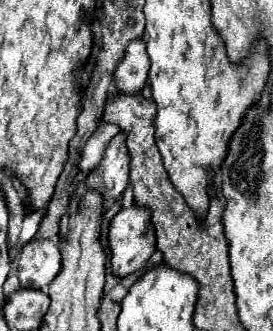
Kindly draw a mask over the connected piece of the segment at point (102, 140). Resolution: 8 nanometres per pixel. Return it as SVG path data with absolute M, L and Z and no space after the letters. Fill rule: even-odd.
M97 118L97 128L91 134L91 138L87 140L87 144L83 148L83 154L81 154L81 164L79 164L81 172L91 172L91 170L95 170L99 166L99 162L103 160L103 154L105 154L105 148L109 144L109 140L117 132L119 132L119 126L103 122L101 118Z

